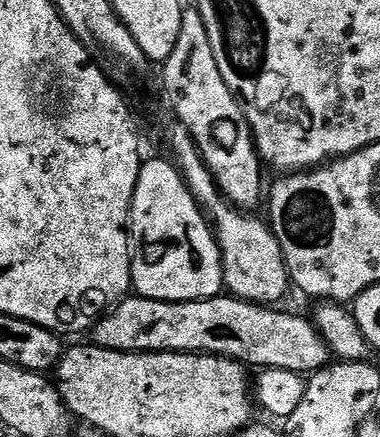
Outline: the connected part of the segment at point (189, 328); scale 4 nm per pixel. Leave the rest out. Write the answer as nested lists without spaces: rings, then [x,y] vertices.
[[[128,296],[116,303],[90,334],[91,341],[107,350],[125,352],[151,352],[154,354],[216,354],[219,358],[233,358],[243,362],[245,367],[285,370],[295,374],[311,376],[324,369],[330,362],[328,345],[307,317],[299,313],[283,314],[280,308],[268,304],[245,302],[235,296],[203,298],[197,302],[163,302],[153,298]]]

